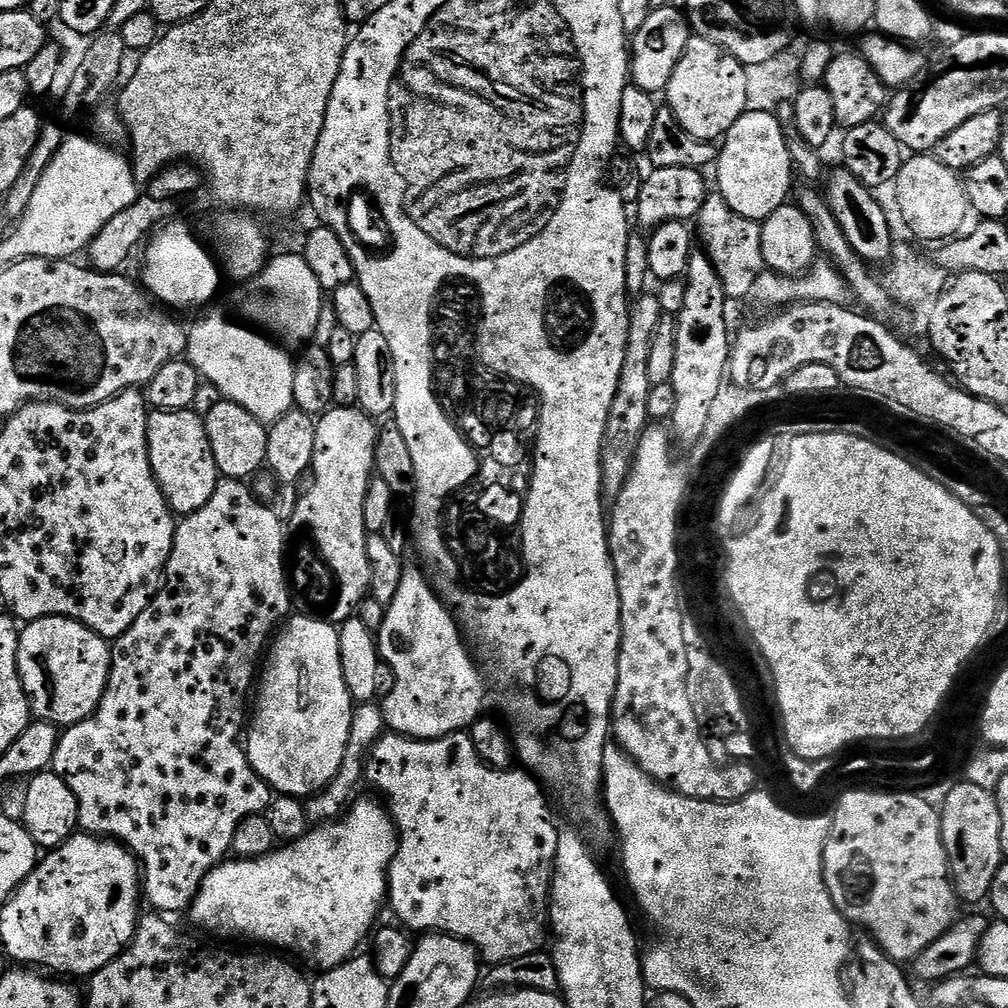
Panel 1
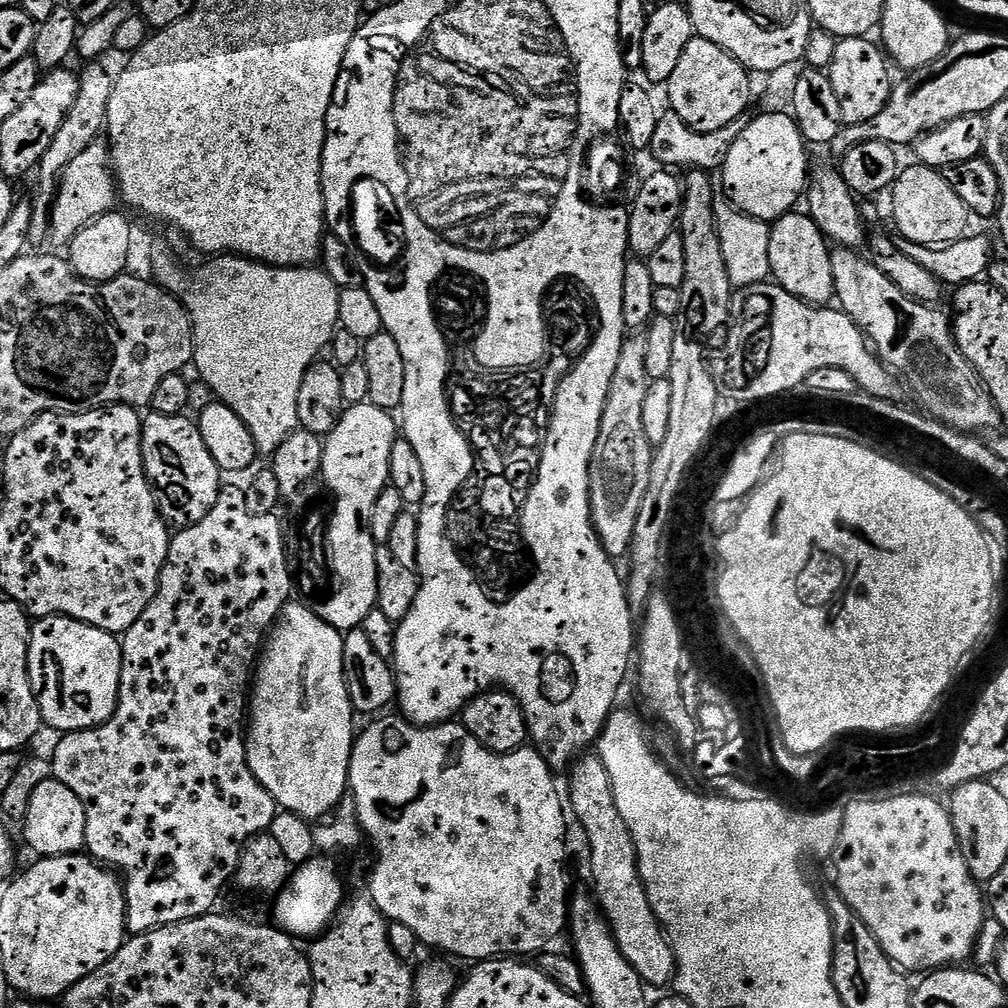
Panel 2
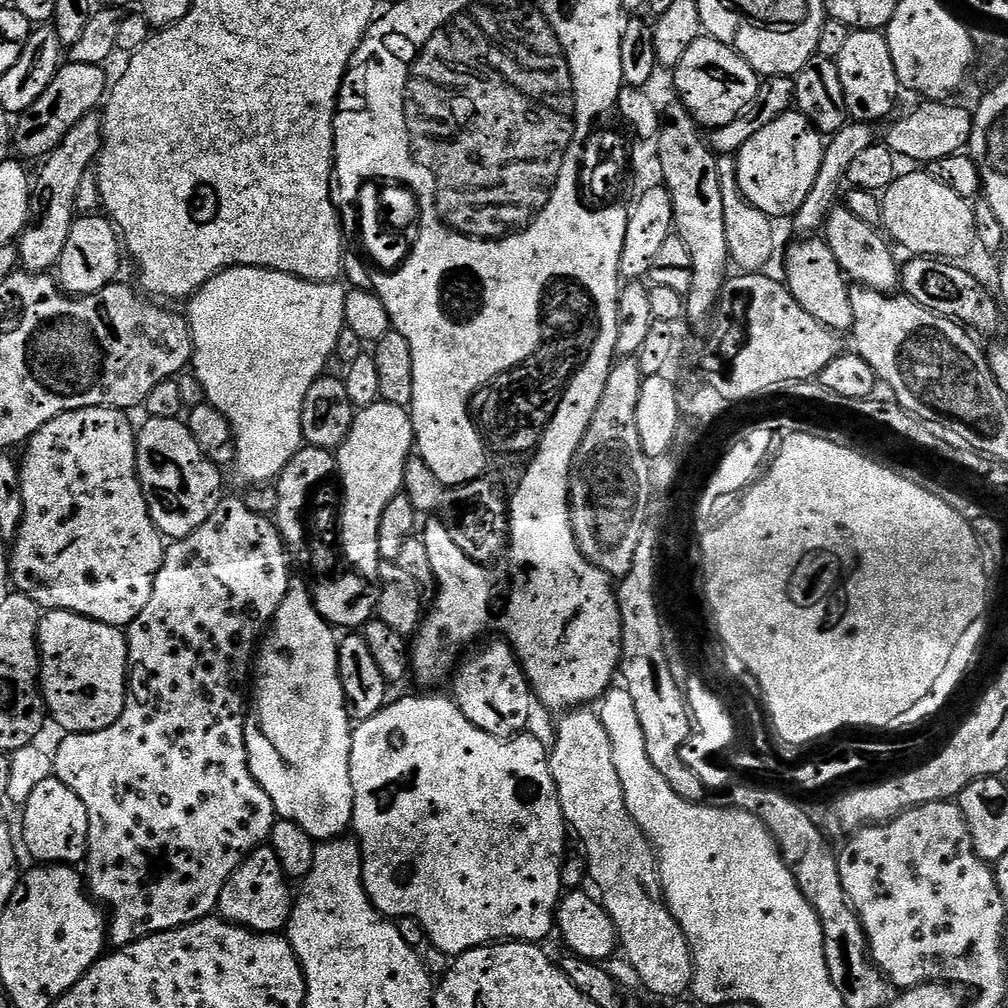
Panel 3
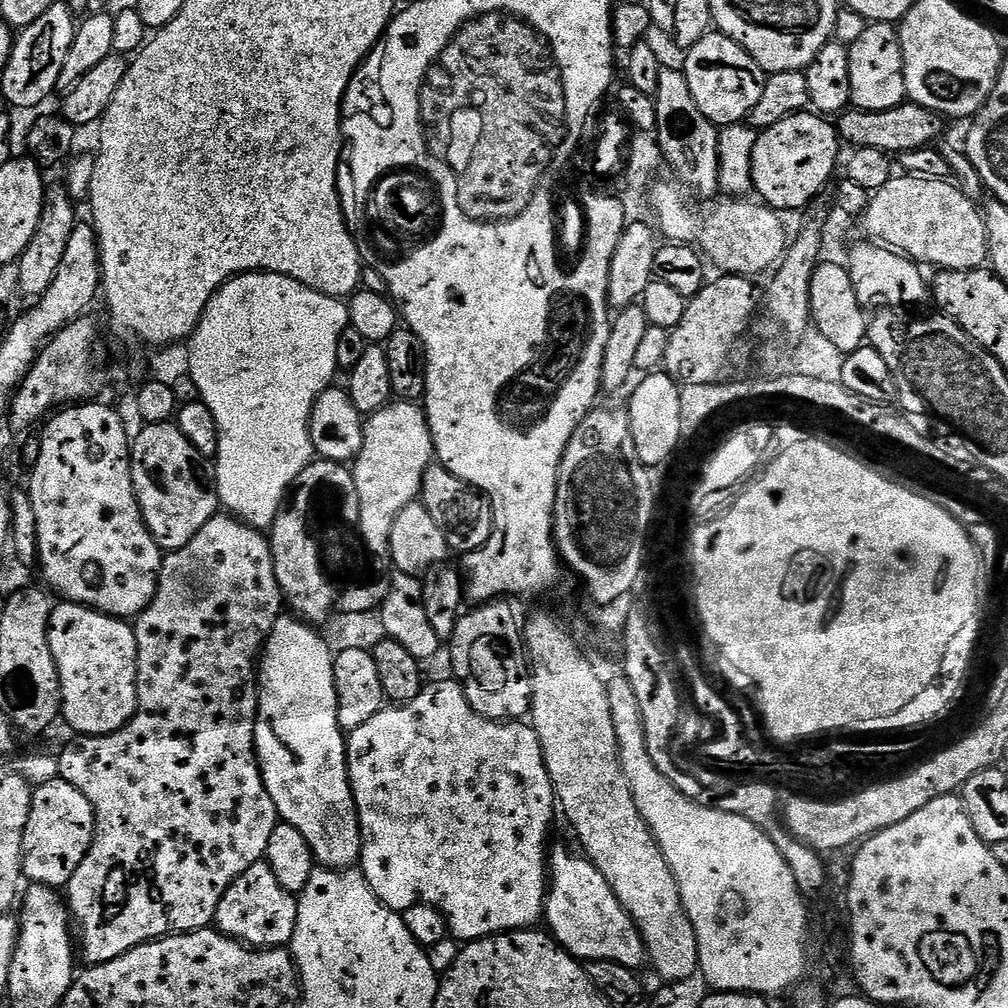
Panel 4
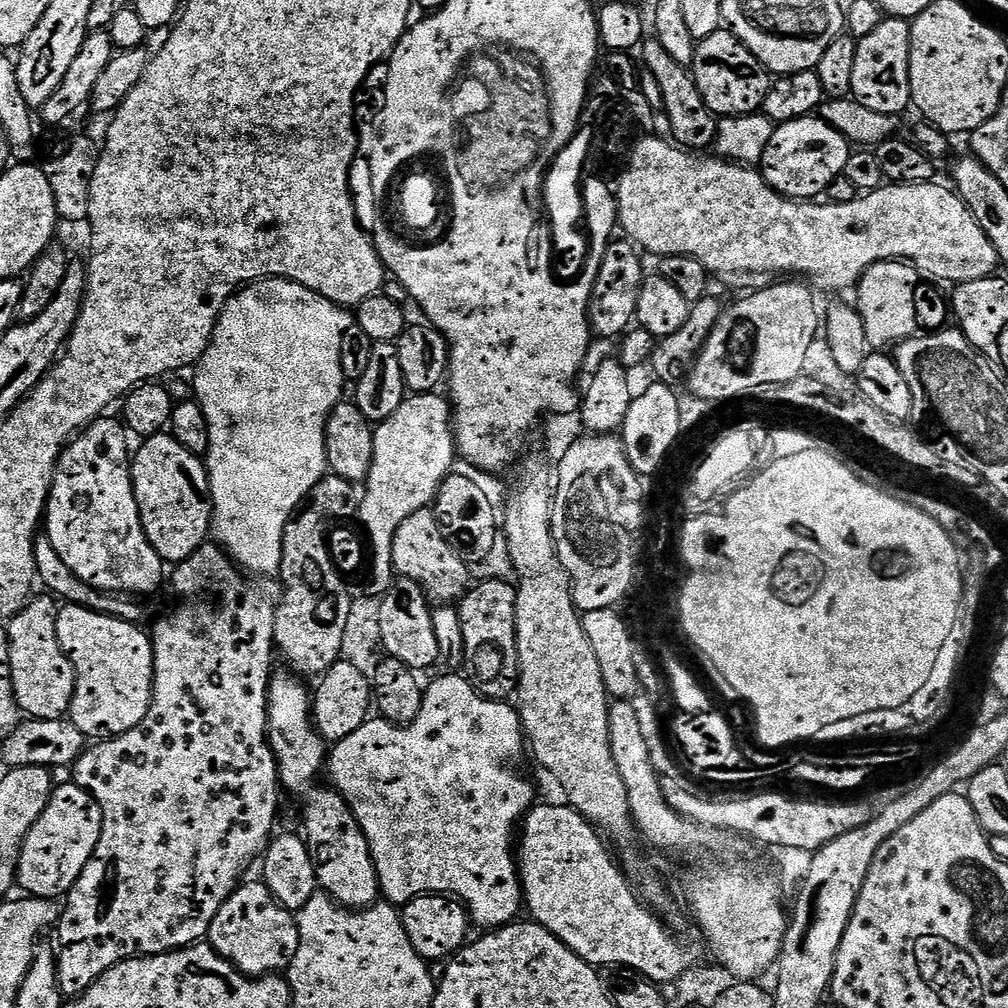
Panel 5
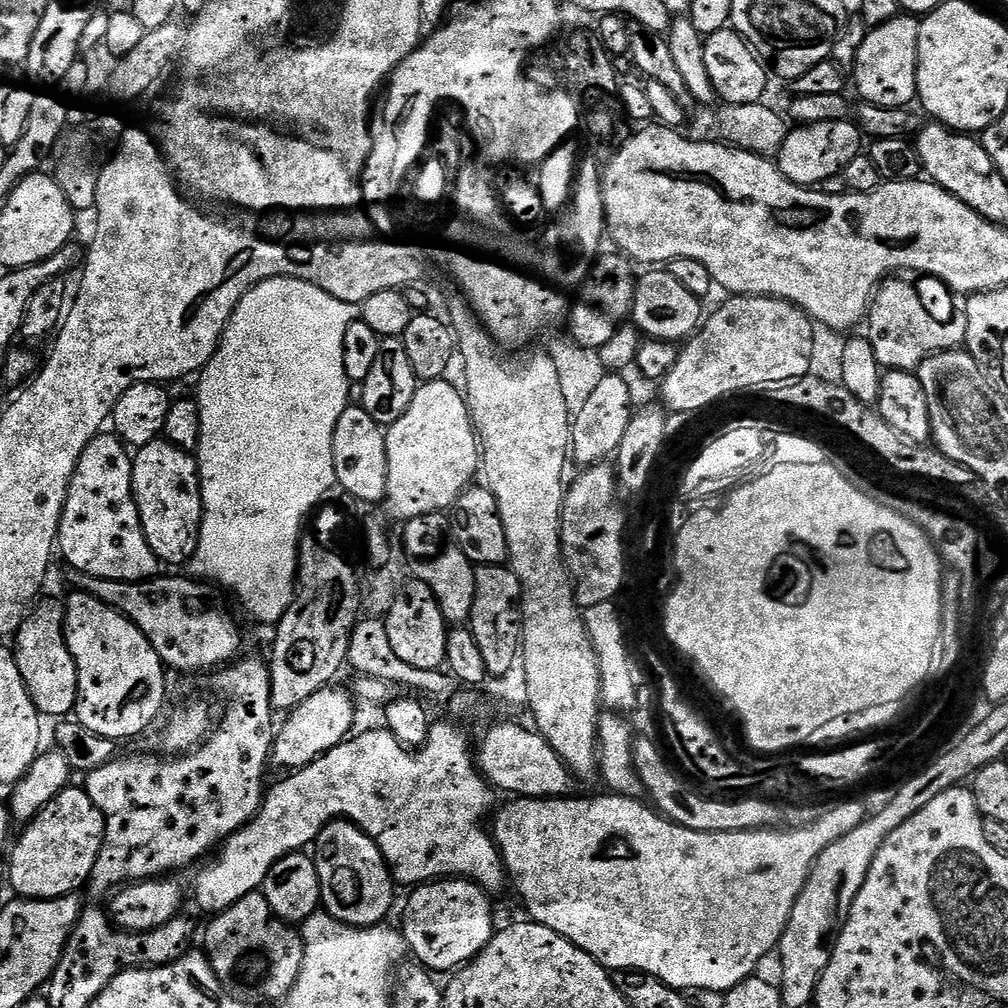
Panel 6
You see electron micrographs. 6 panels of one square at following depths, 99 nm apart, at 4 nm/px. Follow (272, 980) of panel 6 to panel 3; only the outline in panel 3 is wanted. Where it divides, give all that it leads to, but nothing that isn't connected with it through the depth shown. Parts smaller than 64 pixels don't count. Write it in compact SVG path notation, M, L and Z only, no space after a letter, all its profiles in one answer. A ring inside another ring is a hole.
M261 846L255 848L240 863L238 870L234 870L234 874L230 874L230 878L226 878L226 886L222 886L222 894L218 905L219 915L228 923L237 924L240 928L249 928L252 932L283 933L288 927L288 919L294 903L294 892L293 889L292 892L288 889L288 884L290 885L289 877L284 875L282 862L278 862L278 854L274 854L272 847Z

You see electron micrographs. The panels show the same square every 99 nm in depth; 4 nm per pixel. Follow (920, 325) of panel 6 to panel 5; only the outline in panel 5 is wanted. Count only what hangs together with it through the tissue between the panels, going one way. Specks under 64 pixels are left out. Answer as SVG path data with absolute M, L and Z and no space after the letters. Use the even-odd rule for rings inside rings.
M883 260L870 266L862 274L860 283L854 289L854 295L856 295L854 307L862 318L869 349L888 350L888 347L891 349L917 335L914 308L914 292L917 283L917 269L903 260Z

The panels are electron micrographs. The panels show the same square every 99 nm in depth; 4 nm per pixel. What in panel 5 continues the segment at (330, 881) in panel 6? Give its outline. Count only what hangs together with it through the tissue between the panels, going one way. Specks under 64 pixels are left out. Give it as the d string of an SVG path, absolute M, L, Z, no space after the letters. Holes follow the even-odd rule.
M283 670L284 672L277 671L273 675L272 679L268 681L268 744L272 747L272 753L276 755L276 767L280 773L280 783L285 793L293 792L294 795L300 799L300 804L304 807L304 829L302 829L302 835L307 843L310 854L312 855L312 861L316 867L316 883L327 895L331 896L337 904L349 909L349 910L363 910L372 907L377 903L380 896L380 883L378 882L378 874L376 873L376 867L372 861L372 855L370 854L370 846L366 842L364 832L360 828L360 824L356 821L356 815L352 812L352 807L345 802L343 796L331 786L322 785L316 781L316 775L321 775L322 769L326 764L326 741L314 727L314 721L312 719L312 700L310 699L310 692L304 689L305 681L301 677L293 674L291 671Z

